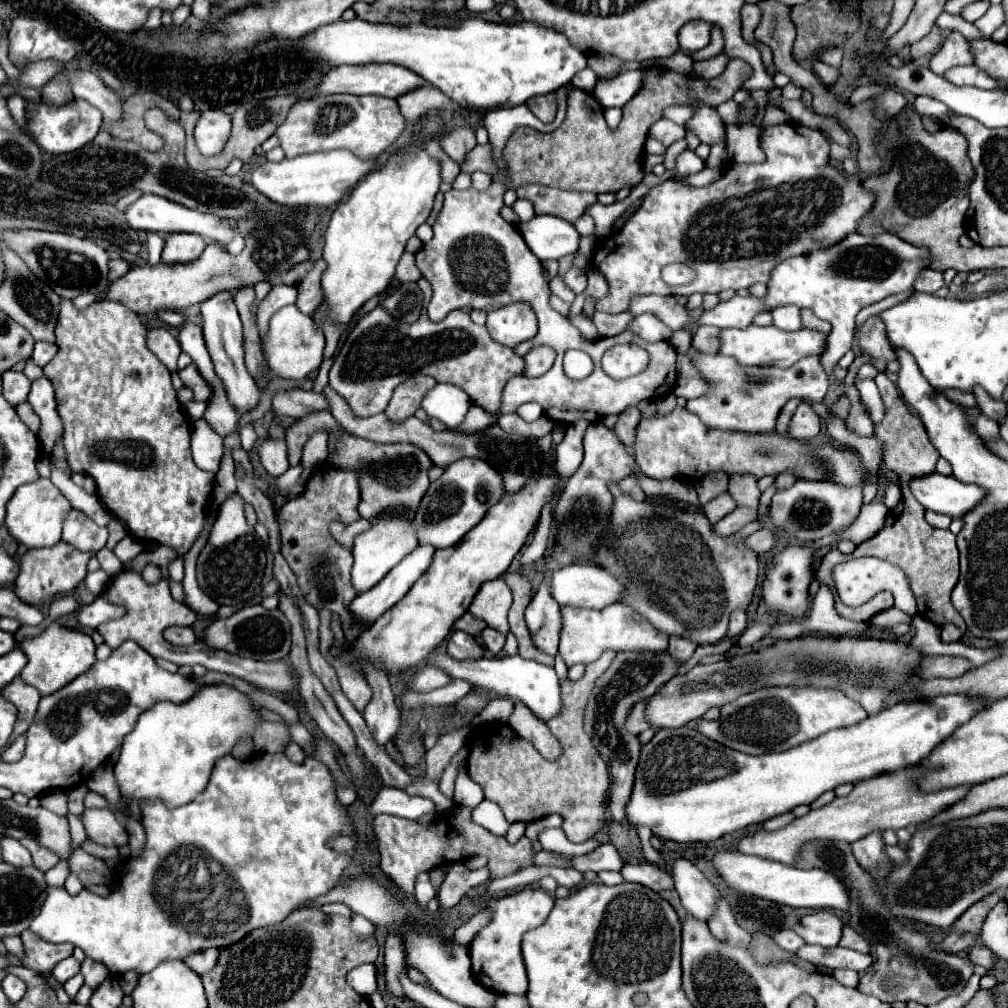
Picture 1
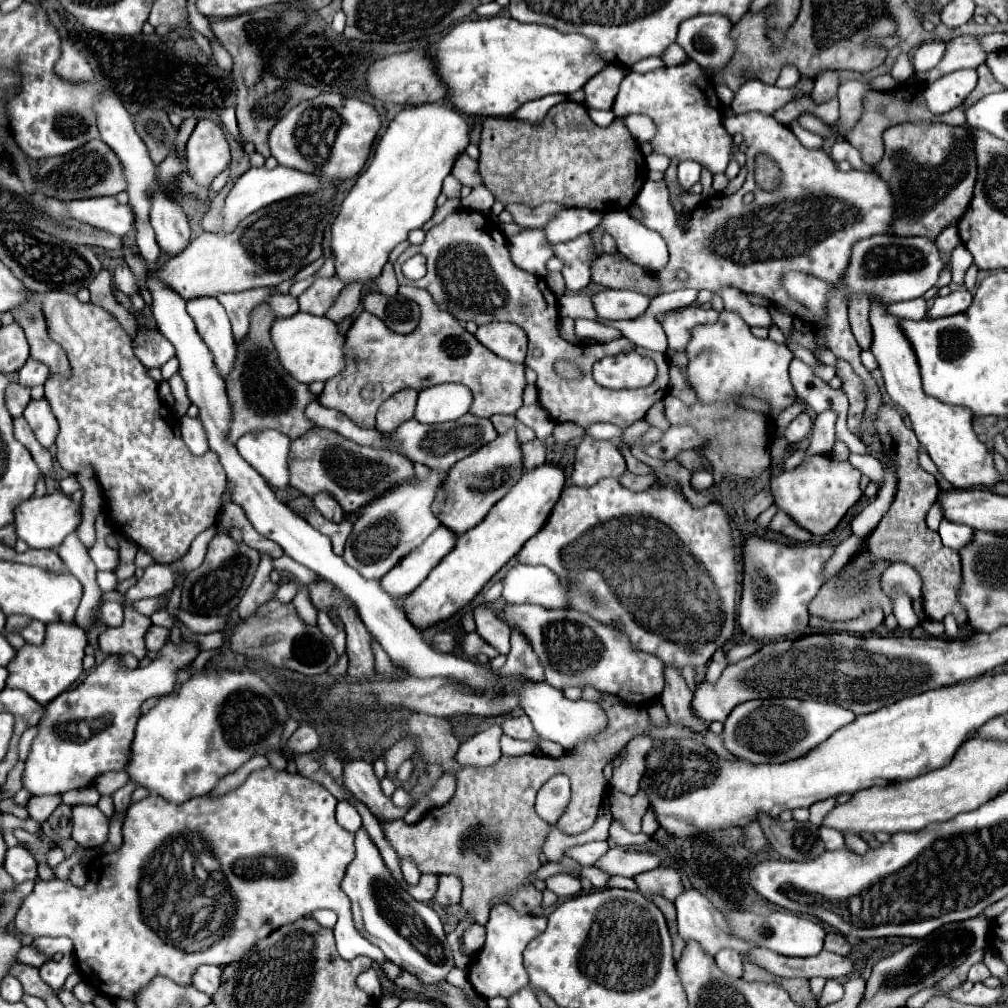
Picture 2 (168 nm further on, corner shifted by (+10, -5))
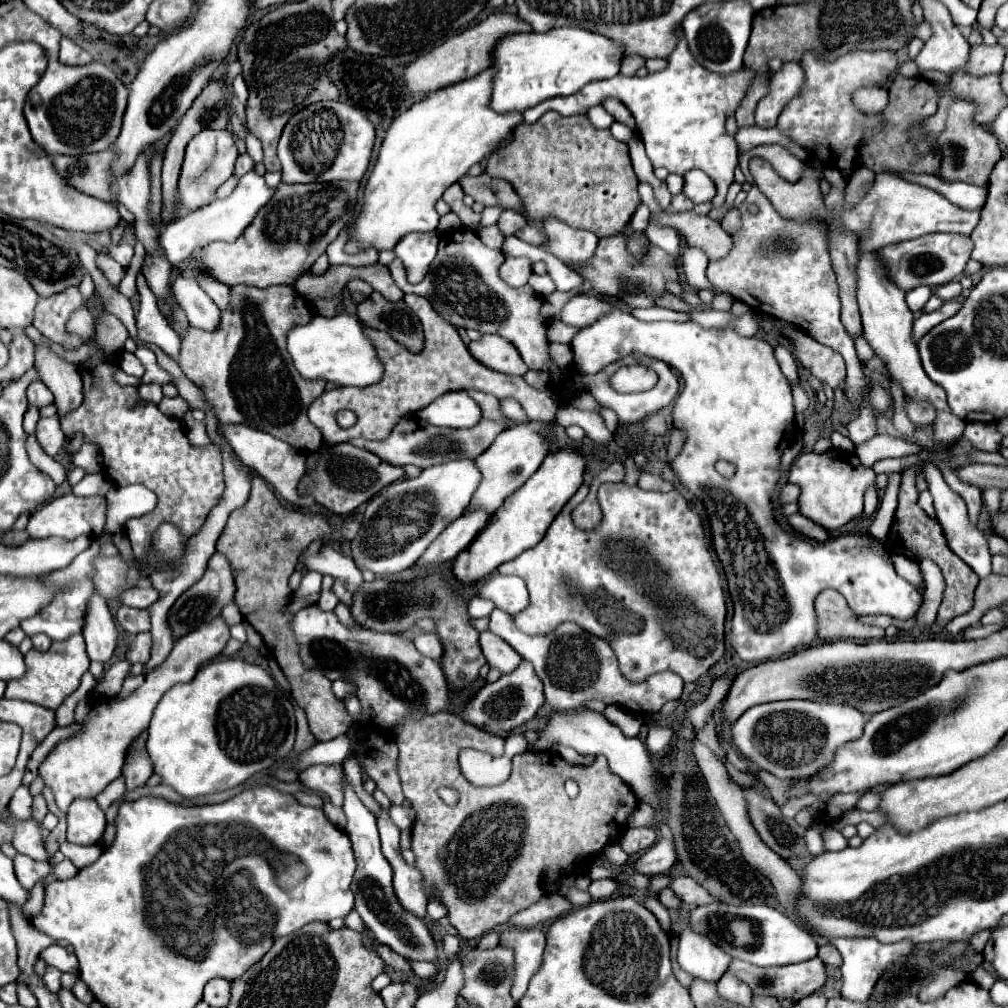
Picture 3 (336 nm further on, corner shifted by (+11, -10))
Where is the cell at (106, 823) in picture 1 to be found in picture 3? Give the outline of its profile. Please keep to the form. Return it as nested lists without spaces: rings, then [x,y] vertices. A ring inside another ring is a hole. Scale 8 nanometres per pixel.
[[[75,798],[67,810],[67,840],[73,844],[97,844],[105,830],[105,812],[93,798]]]

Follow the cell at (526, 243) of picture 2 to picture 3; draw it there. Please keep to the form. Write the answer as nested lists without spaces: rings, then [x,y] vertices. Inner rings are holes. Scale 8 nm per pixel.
[[[507,258],[503,262],[503,266],[499,268],[501,280],[505,280],[513,288],[525,286],[531,272],[533,272],[533,268],[531,268],[531,262],[527,258]]]

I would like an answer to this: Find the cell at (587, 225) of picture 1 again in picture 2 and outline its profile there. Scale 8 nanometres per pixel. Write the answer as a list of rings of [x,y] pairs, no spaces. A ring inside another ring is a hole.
[[[564,209],[544,227],[546,239],[550,239],[550,243],[572,241],[572,239],[592,231],[600,221],[602,221],[602,213],[600,211]]]

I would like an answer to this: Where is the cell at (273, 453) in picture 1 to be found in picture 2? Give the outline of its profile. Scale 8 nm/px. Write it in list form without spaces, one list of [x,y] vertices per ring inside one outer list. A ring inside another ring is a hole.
[[[264,429],[236,441],[238,453],[248,461],[270,487],[288,487],[288,449],[290,439],[278,431]]]

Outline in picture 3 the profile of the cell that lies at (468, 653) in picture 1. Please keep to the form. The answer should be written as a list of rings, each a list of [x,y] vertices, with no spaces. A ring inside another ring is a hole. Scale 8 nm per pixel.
[[[421,632],[421,634],[413,636],[413,644],[423,656],[429,656],[429,658],[435,658],[435,660],[439,660],[443,656],[443,646],[441,646],[441,640],[439,640],[437,634]]]

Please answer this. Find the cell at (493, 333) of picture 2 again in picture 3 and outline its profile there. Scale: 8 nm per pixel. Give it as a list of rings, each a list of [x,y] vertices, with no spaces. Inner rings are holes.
[[[485,334],[477,342],[469,344],[469,352],[477,362],[501,374],[523,376],[529,370],[527,364],[521,360],[521,356],[517,356],[517,350],[513,348],[513,344],[509,344],[507,340],[501,340],[501,336]]]

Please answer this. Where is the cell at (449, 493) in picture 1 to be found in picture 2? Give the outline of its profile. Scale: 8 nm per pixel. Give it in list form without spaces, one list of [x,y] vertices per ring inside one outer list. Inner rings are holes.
[[[508,431],[506,435],[498,435],[480,451],[474,451],[470,457],[458,461],[450,469],[432,503],[432,513],[440,519],[440,525],[448,527],[454,535],[462,535],[468,529],[476,527],[486,517],[490,507],[500,501],[510,491],[510,487],[522,477],[524,471],[518,447],[520,443],[514,431]]]

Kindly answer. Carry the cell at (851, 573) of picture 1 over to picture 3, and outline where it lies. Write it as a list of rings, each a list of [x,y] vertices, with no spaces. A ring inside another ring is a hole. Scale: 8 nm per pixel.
[[[891,554],[891,560],[893,560],[893,566],[897,568],[897,574],[903,576],[905,580],[911,580],[915,588],[921,586],[923,578],[921,578],[921,570],[919,570],[919,564],[901,556],[901,554]]]

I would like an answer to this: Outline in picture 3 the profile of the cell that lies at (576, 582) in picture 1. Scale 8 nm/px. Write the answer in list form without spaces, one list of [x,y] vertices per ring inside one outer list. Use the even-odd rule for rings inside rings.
[[[493,572],[477,586],[477,596],[491,600],[507,614],[517,614],[529,604],[525,582],[517,576],[501,576],[499,572]]]

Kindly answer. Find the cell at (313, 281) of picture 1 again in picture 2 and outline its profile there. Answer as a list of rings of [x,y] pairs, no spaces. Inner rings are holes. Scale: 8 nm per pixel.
[[[318,277],[300,297],[300,311],[310,315],[324,315],[328,307],[334,303],[338,293],[342,291],[344,283],[338,277]]]

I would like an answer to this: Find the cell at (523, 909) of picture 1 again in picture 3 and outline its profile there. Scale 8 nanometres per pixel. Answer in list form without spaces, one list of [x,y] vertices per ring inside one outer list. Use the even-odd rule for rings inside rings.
[[[505,928],[501,932],[501,944],[509,944],[515,950],[513,998],[519,1000],[525,996],[531,976],[539,970],[543,962],[545,934],[539,928],[529,928],[529,930]]]

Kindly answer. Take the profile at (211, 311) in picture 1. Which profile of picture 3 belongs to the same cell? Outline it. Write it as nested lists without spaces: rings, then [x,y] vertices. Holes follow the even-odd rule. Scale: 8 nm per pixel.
[[[179,272],[171,280],[171,290],[179,306],[185,310],[191,326],[203,330],[213,330],[217,326],[217,322],[221,320],[221,310],[213,304],[213,300],[209,300],[209,296],[205,296],[195,278],[183,276]]]

